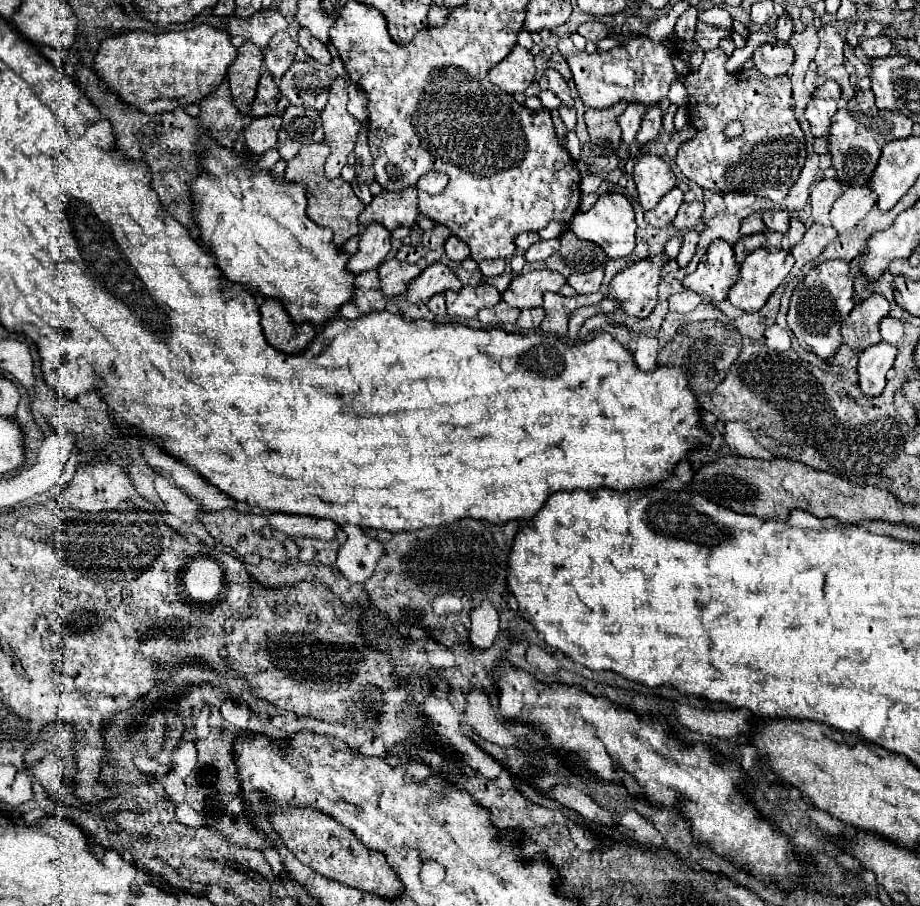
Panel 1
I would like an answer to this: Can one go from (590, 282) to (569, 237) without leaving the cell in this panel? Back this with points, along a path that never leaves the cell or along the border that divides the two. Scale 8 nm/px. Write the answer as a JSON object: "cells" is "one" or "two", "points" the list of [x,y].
{"cells":"two","points":[[567,278],[574,274],[590,273],[594,270],[597,270],[598,268],[603,268]]}

